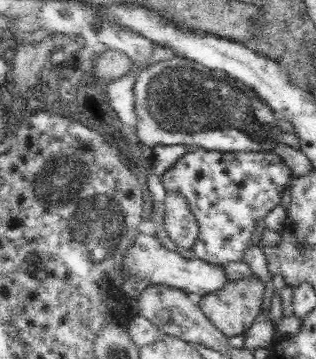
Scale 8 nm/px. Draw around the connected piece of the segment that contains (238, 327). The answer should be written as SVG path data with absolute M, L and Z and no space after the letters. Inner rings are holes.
M252 274L252 276L244 276L238 280L230 280L220 286L218 290L214 290L204 298L202 298L202 310L205 315L214 323L214 326L221 330L228 338L244 335L252 328L252 324L256 321L260 314L260 305L265 293L266 282Z

